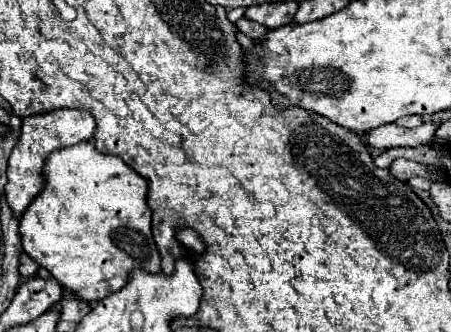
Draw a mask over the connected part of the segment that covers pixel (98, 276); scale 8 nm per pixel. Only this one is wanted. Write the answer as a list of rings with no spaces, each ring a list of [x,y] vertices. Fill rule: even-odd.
[[[92,143],[58,149],[46,161],[44,191],[20,219],[24,253],[86,303],[98,303],[122,289],[134,269],[160,273],[146,193],[146,181],[132,167],[98,153]]]

